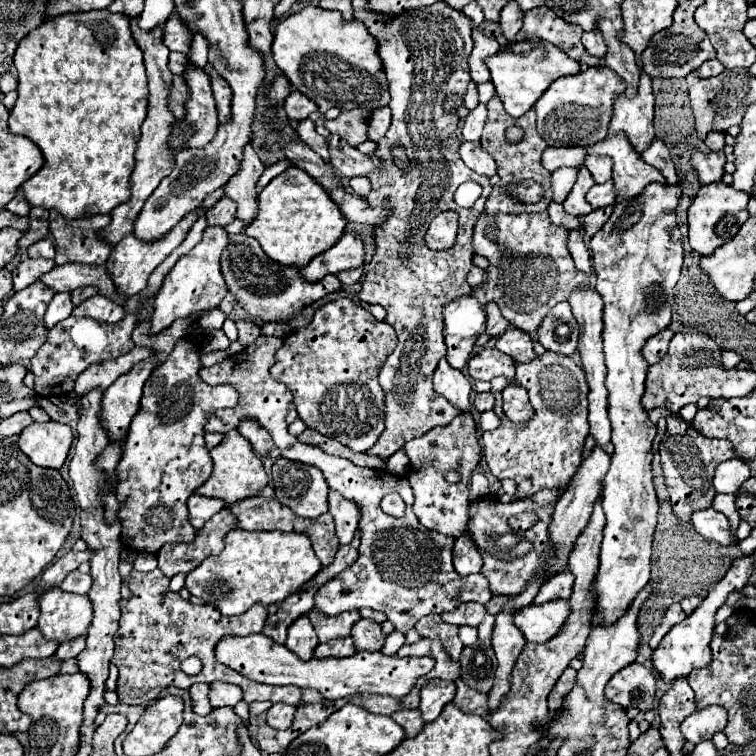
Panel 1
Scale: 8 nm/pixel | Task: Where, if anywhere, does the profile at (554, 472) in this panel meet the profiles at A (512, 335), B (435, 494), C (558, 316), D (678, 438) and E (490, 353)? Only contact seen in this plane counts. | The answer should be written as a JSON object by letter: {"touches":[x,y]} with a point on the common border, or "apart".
{"A":{"touches":[527,362]},"B":{"touches":[481,451]},"C":{"touches":[558,352]},"D":"apart","E":{"touches":[505,376]}}

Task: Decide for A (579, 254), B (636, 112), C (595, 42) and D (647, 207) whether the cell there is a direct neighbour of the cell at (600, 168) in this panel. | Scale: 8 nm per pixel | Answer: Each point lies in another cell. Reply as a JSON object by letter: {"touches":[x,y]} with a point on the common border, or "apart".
{"A":"apart","B":"apart","C":"apart","D":"apart"}

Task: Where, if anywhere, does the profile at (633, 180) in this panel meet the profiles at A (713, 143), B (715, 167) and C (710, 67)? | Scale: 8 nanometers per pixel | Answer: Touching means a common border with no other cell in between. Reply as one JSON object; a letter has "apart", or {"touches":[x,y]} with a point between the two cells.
{"A":"apart","B":"apart","C":"apart"}

